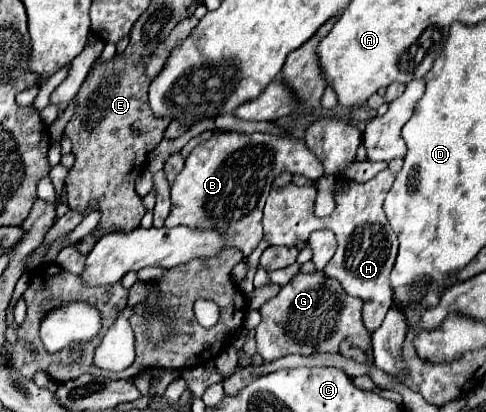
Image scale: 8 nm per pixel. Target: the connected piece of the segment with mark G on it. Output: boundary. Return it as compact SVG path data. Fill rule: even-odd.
M299 272L281 292L267 300L261 312L261 324L257 326L257 352L265 362L283 358L287 354L309 356L315 352L339 352L339 344L349 338L351 344L363 352L371 346L371 332L361 322L361 300L343 292L337 280L327 278L323 272L303 274Z

